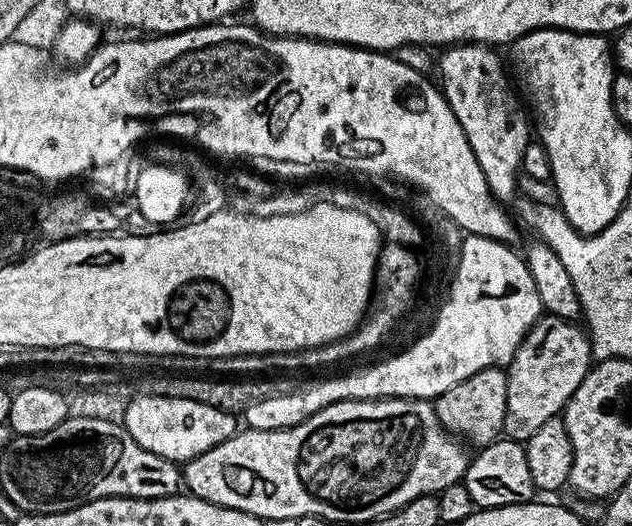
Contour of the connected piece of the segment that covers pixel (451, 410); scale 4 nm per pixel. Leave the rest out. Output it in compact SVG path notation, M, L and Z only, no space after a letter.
M489 366L486 370L476 372L476 376L468 376L468 380L460 380L456 388L448 388L448 392L444 392L436 399L433 407L444 429L467 443L475 442L475 447L481 448L489 446L503 433L502 425L507 404L506 370Z

